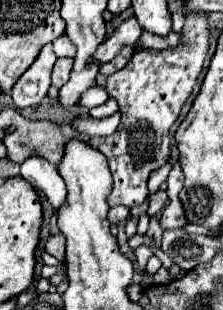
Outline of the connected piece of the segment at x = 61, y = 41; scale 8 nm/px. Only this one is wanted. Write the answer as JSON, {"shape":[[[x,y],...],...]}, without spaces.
{"shape":[[[63,34],[53,42],[53,52],[57,56],[75,56],[75,46],[71,44],[71,40]]]}

